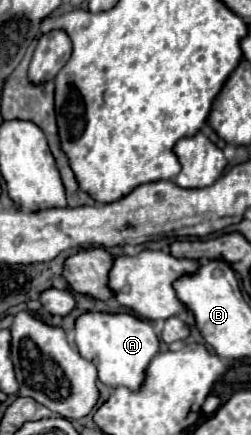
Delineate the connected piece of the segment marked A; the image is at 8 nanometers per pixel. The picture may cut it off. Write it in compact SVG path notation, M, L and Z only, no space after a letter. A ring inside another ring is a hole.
M84 313L76 319L76 345L84 359L98 367L98 379L108 387L126 387L138 391L146 379L146 369L160 351L158 335L146 319L128 313Z

